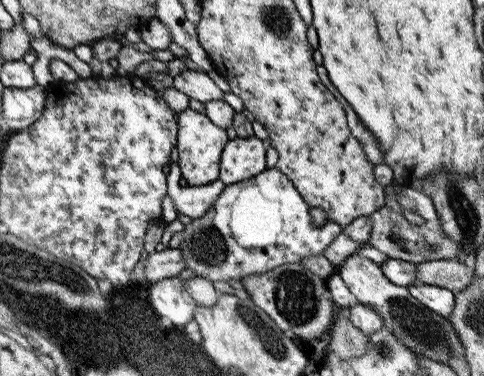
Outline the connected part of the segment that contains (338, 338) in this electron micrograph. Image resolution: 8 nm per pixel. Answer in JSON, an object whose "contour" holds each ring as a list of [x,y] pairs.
{"contour":[[[336,306],[329,330],[329,343],[336,357],[349,359],[366,352],[367,336],[350,320],[348,308]]]}

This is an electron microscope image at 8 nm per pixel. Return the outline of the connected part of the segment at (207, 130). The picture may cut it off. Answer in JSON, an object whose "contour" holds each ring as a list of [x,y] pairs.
{"contour":[[[190,108],[178,114],[176,123],[178,123],[176,146],[180,156],[177,165],[180,168],[180,176],[184,177],[190,186],[200,186],[218,179],[224,145],[229,141],[226,131],[212,123],[205,114]]]}

